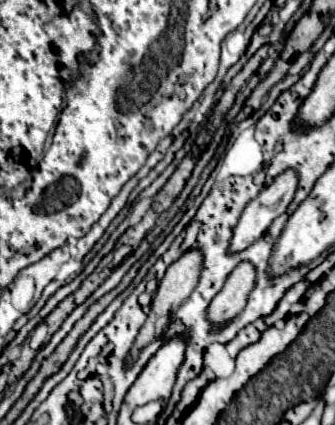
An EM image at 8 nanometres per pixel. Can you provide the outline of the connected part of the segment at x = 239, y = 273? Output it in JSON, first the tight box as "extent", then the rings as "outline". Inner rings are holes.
{"extent":[208,261,256,327],"outline":[[[242,261],[230,273],[222,291],[212,299],[212,303],[208,307],[210,321],[216,327],[220,327],[220,325],[224,325],[224,321],[230,321],[232,317],[236,317],[244,309],[246,299],[248,299],[250,291],[254,289],[254,283],[256,283],[254,265],[248,261]]]}

